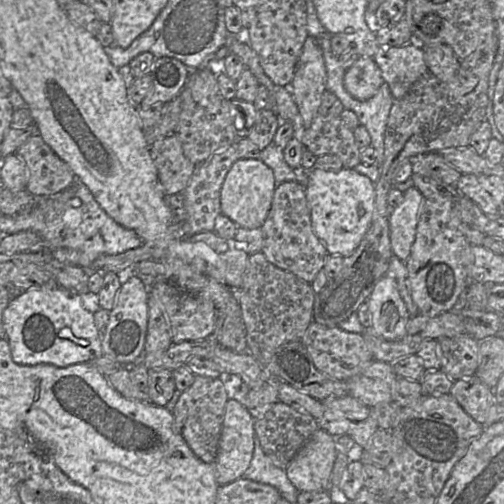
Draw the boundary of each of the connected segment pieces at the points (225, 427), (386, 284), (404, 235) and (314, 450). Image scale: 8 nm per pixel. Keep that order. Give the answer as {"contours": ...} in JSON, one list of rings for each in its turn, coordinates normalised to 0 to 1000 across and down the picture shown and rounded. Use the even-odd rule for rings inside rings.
{"contours":[[[[464,792],[450,794],[425,917],[435,962],[478,948],[494,927],[504,895],[504,839],[486,806]]],[[[758,550],[728,603],[738,635],[738,663],[772,677],[792,675],[806,665],[806,645],[815,629],[780,552]]],[[[823,371],[802,381],[802,395],[772,433],[778,502],[806,520],[823,480],[831,427],[841,403],[841,389]]],[[[633,849],[575,915],[569,948],[593,976],[649,974],[669,897],[667,867]]]]}

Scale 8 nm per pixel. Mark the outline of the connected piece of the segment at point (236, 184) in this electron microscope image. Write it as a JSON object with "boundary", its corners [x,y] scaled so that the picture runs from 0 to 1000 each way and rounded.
{"boundary":[[[472,315],[454,337],[440,369],[438,423],[472,450],[516,452],[532,429],[548,371],[540,335],[516,315]]]}

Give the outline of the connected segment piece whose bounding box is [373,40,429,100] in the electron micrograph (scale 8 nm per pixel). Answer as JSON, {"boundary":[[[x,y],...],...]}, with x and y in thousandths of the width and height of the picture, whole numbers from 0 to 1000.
{"boundary":[[[821,79],[792,93],[754,91],[740,117],[782,198],[798,194],[815,169],[851,141],[839,97]]]}

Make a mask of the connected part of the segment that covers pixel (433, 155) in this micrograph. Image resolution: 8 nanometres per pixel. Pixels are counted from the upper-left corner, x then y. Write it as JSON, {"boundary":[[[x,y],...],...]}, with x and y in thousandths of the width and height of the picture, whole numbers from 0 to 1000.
{"boundary":[[[849,302],[815,313],[817,341],[855,351],[883,365],[905,367],[917,343],[885,319],[869,302]]]}

